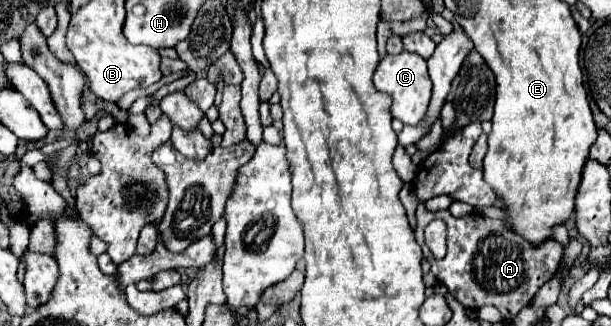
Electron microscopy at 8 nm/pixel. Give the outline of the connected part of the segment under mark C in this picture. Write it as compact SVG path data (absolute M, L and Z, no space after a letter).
M402 51L400 55L386 55L374 73L374 87L392 97L392 117L400 119L404 125L414 127L424 119L432 97L432 81L428 77L426 61L420 55L408 51Z

